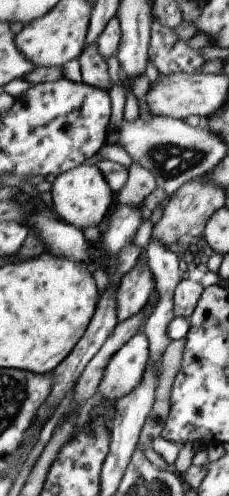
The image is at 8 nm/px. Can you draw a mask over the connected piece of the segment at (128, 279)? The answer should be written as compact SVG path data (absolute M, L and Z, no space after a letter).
M137 265L120 279L115 289L115 318L117 324L140 312L152 291L153 277L147 266Z

